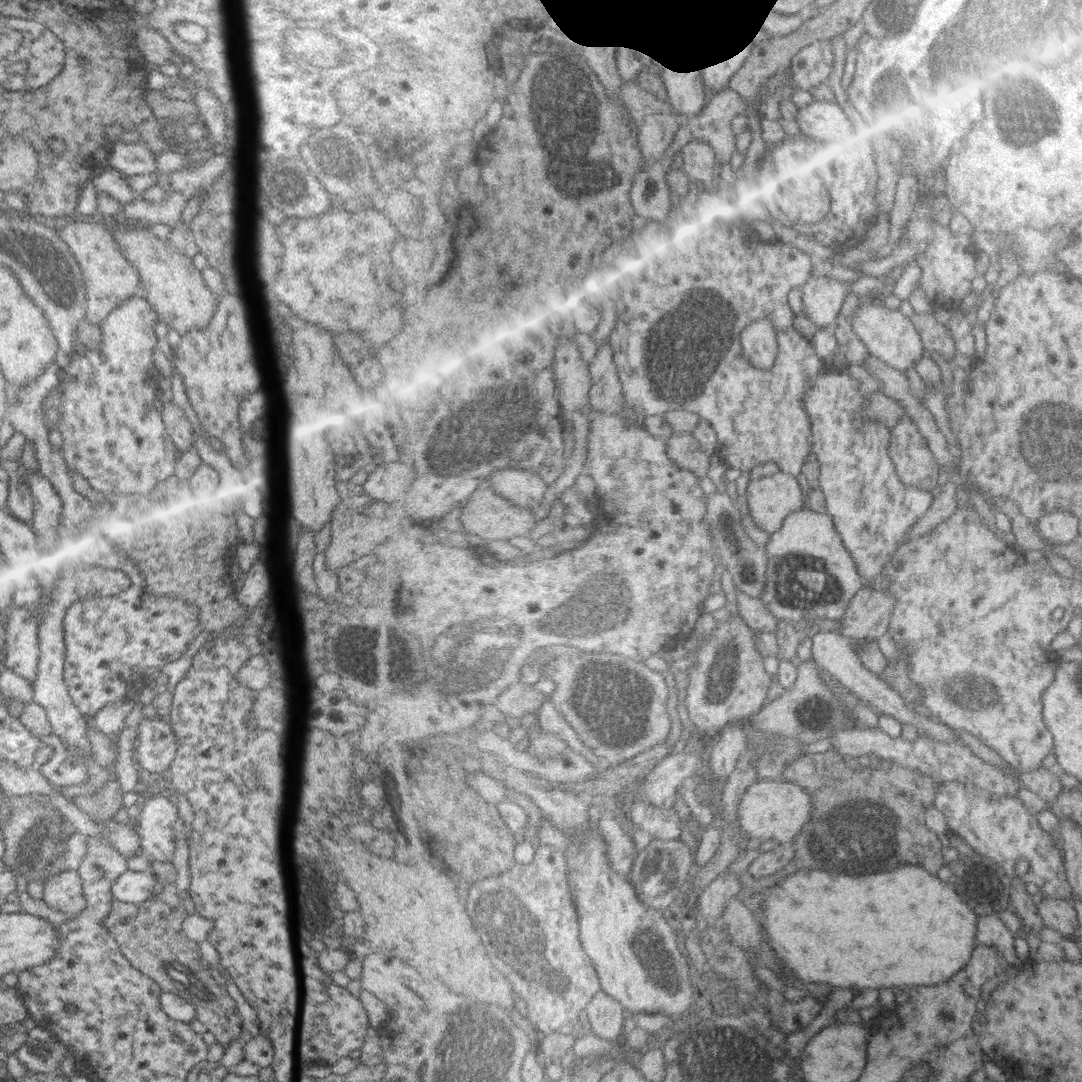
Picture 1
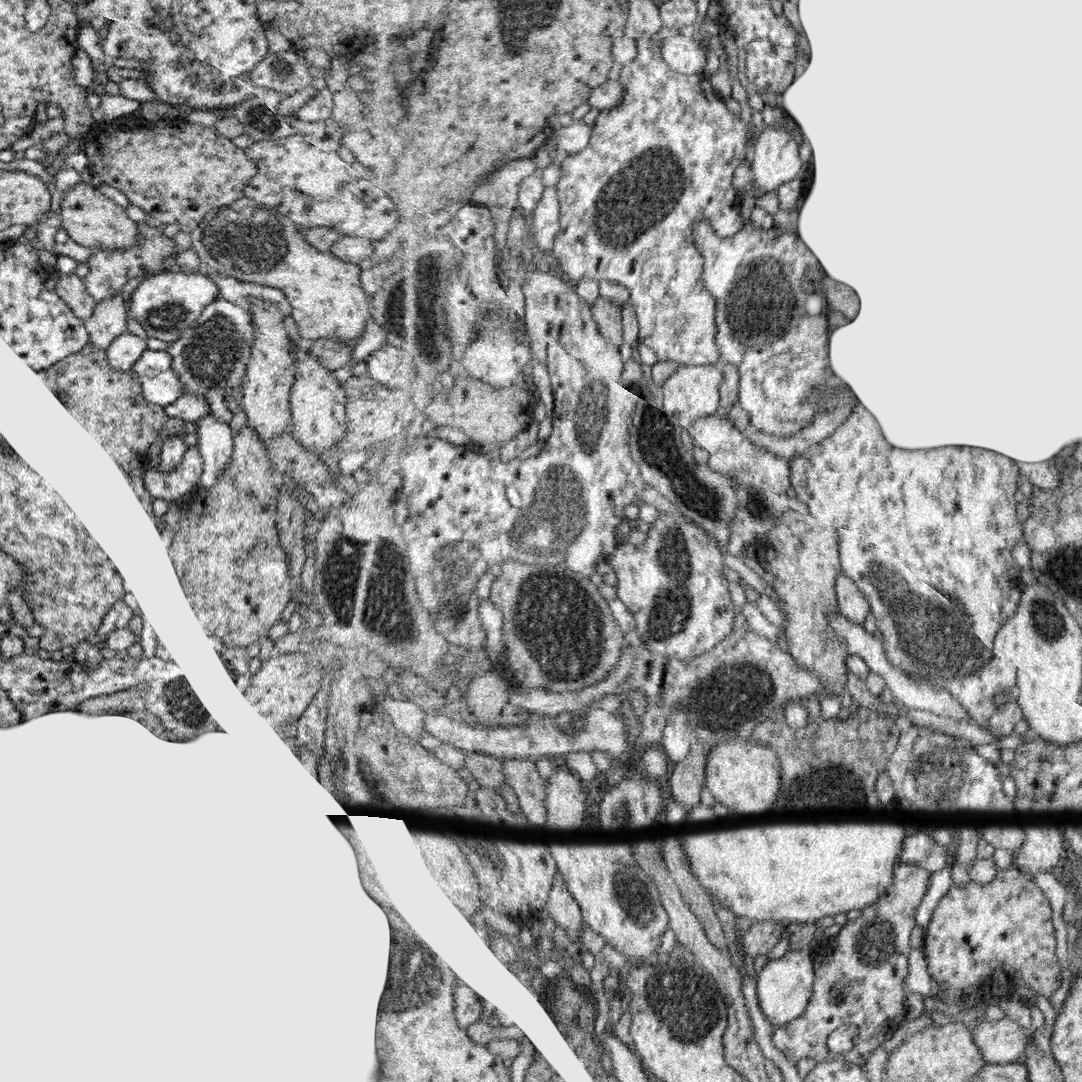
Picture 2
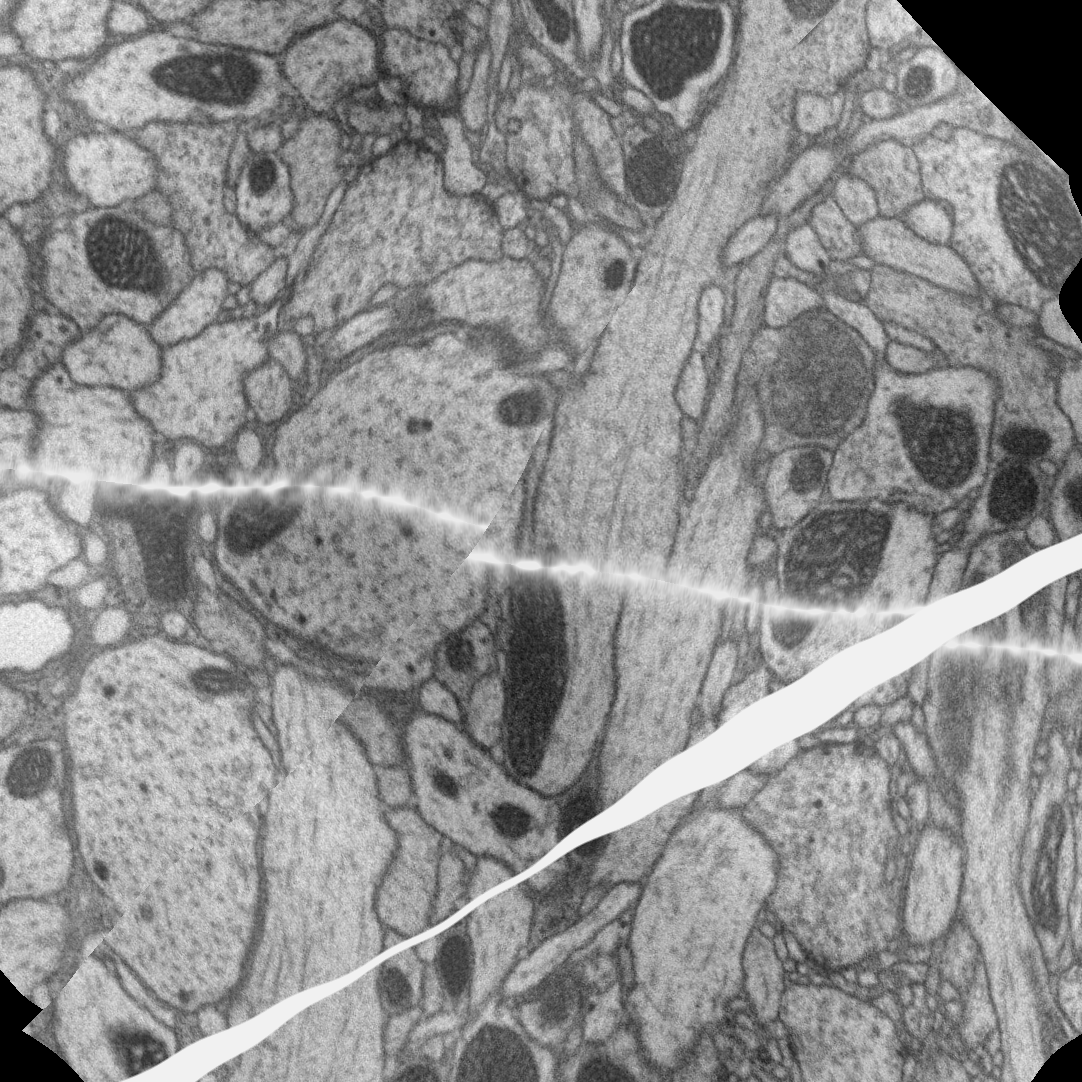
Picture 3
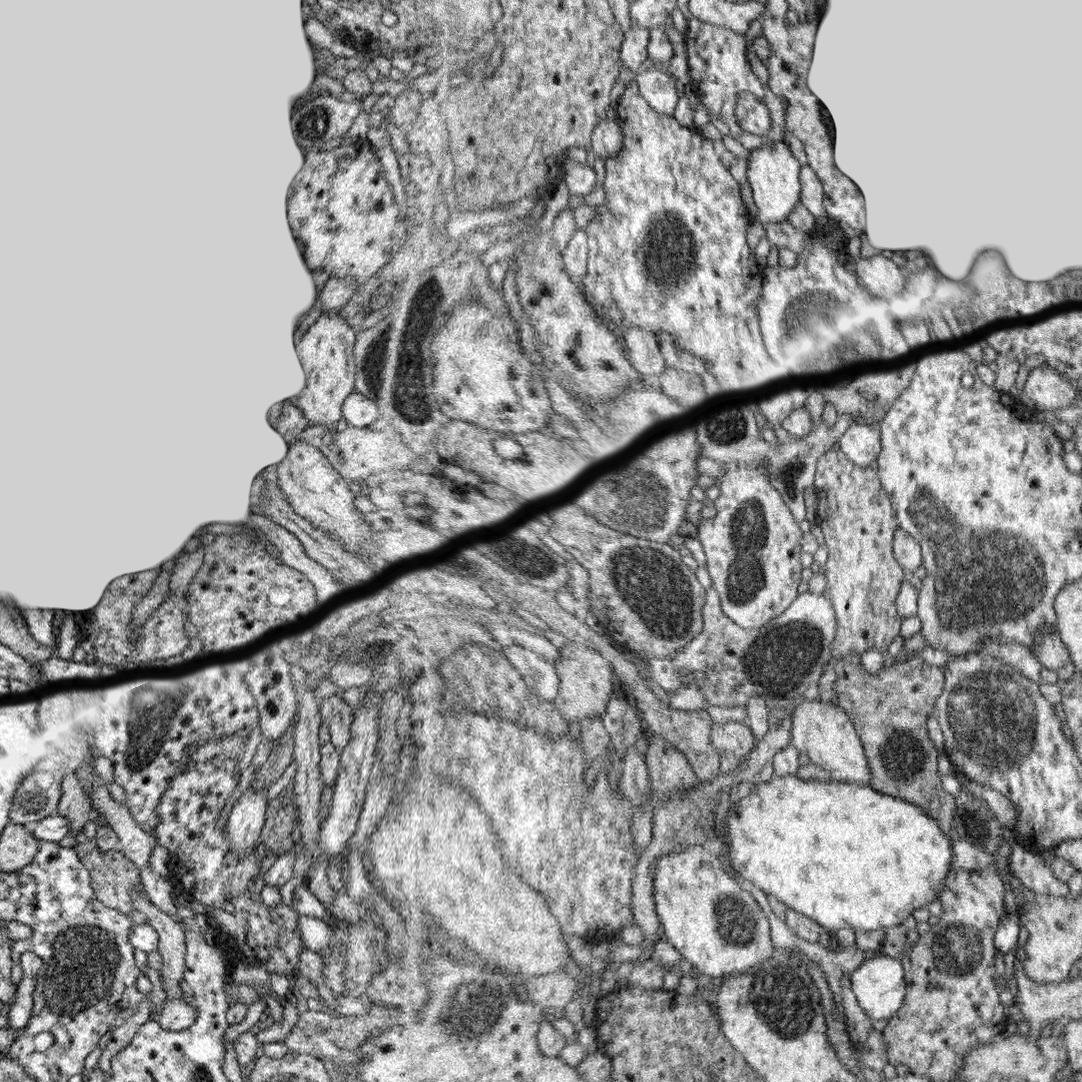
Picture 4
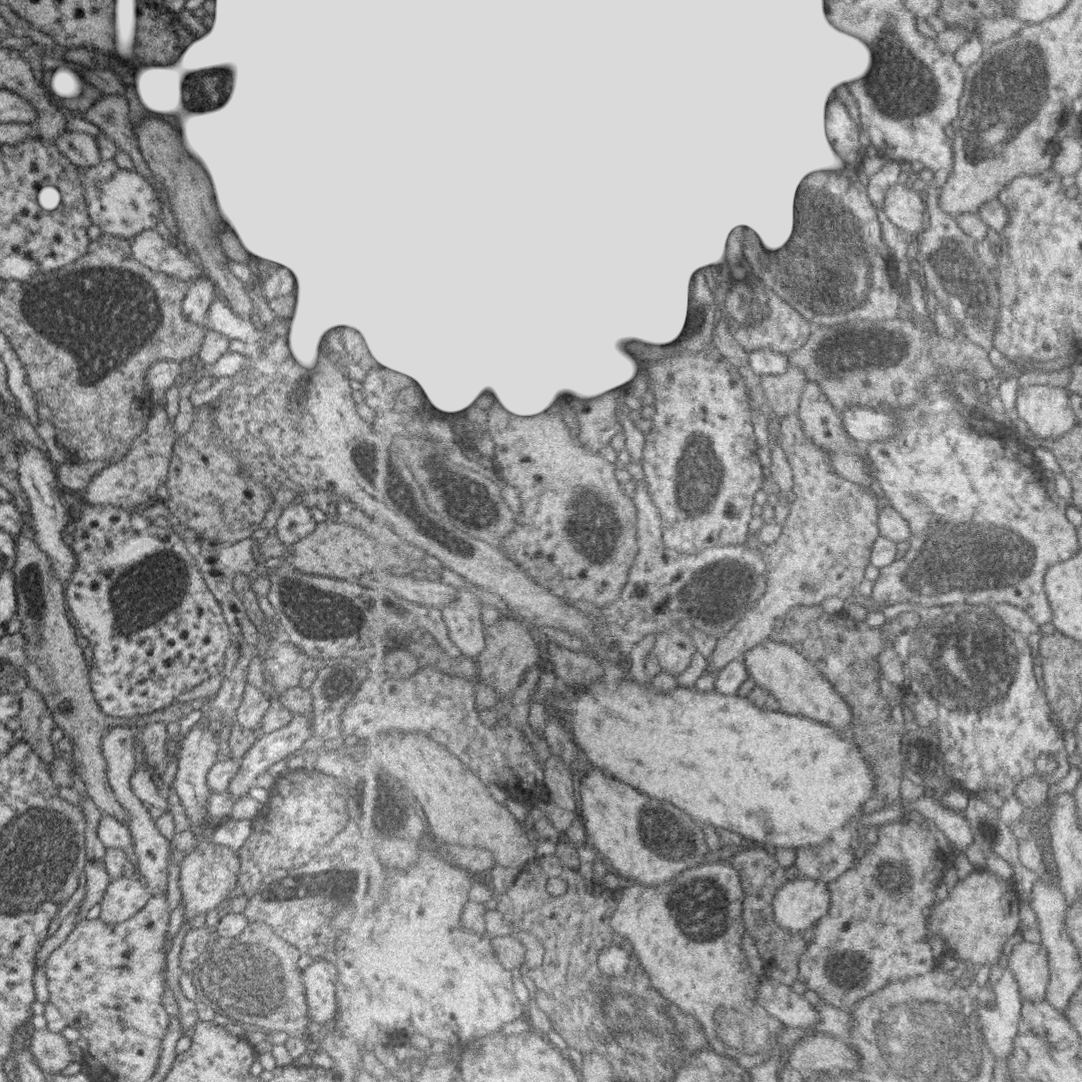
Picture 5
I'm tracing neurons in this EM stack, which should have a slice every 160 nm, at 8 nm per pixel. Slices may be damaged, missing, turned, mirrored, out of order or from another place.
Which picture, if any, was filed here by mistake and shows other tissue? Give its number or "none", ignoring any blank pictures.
3

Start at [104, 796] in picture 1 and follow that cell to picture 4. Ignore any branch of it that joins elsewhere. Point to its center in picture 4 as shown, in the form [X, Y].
[73, 805]

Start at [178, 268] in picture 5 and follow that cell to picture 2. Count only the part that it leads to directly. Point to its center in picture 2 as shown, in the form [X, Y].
[122, 353]

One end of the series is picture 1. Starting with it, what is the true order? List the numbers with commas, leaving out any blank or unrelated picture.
1, 2, 4, 5

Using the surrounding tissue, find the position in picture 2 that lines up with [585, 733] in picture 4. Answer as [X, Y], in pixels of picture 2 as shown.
[489, 797]

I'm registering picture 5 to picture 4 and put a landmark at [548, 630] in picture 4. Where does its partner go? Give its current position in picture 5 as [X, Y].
[484, 589]

